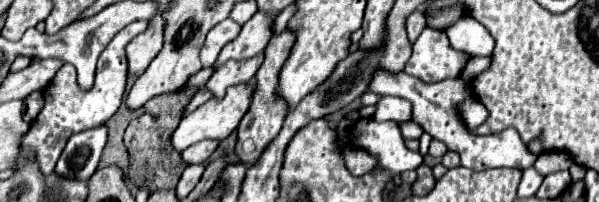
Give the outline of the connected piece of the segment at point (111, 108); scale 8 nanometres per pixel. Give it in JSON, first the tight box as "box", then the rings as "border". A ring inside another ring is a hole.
{"box":[20,21,146,175],"border":[[[132,21],[132,25],[126,25],[102,51],[100,59],[98,59],[98,67],[96,67],[96,79],[92,89],[84,91],[80,89],[80,85],[76,83],[76,69],[72,65],[64,65],[54,79],[50,81],[50,85],[44,89],[44,99],[46,105],[40,111],[40,115],[36,117],[36,121],[32,123],[28,135],[24,135],[22,139],[22,153],[20,153],[20,163],[26,161],[28,155],[34,155],[38,159],[40,171],[44,175],[50,175],[56,167],[56,161],[66,145],[66,141],[70,139],[70,135],[76,131],[84,131],[90,129],[92,125],[102,125],[106,123],[122,105],[124,99],[124,91],[126,91],[126,77],[128,77],[128,61],[126,61],[126,45],[140,35],[146,29],[146,21]]]}

